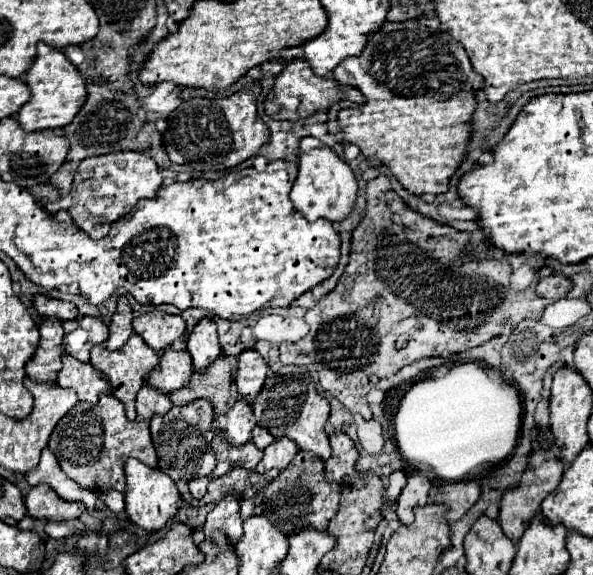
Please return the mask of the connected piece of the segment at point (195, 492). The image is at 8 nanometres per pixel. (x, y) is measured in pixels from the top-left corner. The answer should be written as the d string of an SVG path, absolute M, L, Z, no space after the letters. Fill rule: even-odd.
M195 478L189 482L189 492L193 498L203 498L203 494L207 492L207 484L209 484L209 478Z

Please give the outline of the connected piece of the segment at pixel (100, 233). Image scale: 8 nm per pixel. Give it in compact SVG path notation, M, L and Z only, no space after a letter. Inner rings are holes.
M113 152L105 156L91 156L79 164L71 188L73 206L69 208L75 224L91 238L103 238L109 232L111 222L125 216L139 198L151 198L161 186L161 172L147 152Z

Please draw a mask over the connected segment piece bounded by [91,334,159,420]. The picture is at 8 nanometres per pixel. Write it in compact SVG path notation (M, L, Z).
M133 334L119 350L113 350L113 352L107 350L107 348L103 348L103 346L95 346L95 348L91 350L91 364L107 376L107 380L109 380L111 386L113 386L115 398L125 404L127 418L129 418L129 420L135 420L135 396L137 396L137 392L145 386L147 374L159 364L157 352L151 350L151 348L143 342L143 338L141 338L139 334Z

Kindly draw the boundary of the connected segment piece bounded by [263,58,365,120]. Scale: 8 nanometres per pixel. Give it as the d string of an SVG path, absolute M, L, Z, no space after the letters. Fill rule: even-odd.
M295 58L289 64L285 64L285 68L275 76L275 84L273 84L267 100L263 102L263 106L265 106L265 112L275 120L299 120L299 118L311 116L313 112L327 112L339 100L351 100L351 102L361 104L363 98L365 96L357 88L341 86L333 78L315 76L315 72L311 70L311 66L305 60Z

